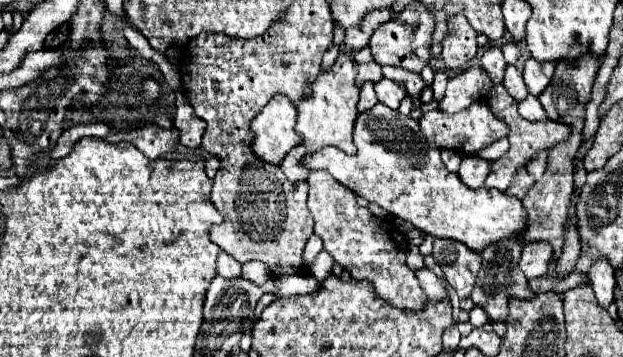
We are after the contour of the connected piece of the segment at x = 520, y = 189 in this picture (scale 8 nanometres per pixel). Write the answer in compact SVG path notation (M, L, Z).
M524 166L524 168L520 168L520 172L516 172L506 194L510 194L510 196L516 196L516 198L520 198L520 200L522 200L526 192L529 190L530 184L532 184L532 182L534 182L534 180L530 178L530 174L526 172L526 166Z

